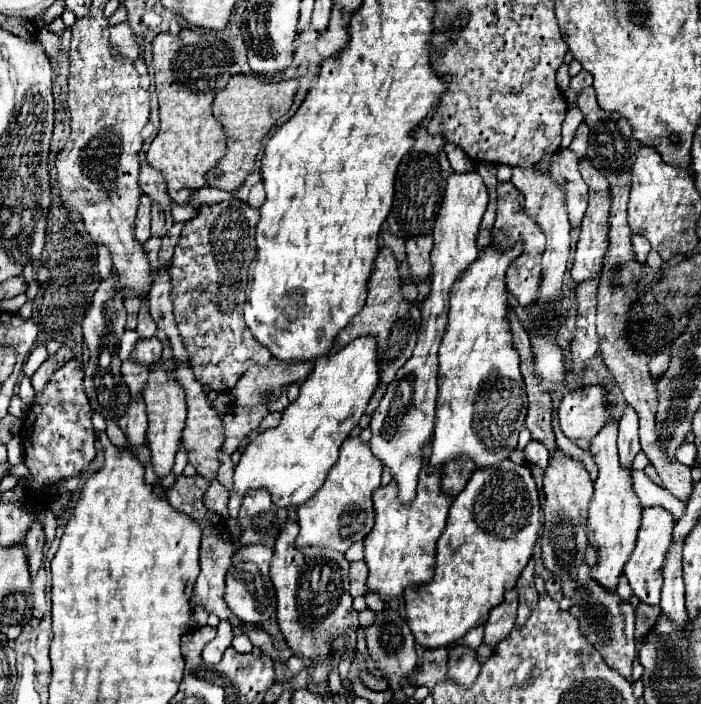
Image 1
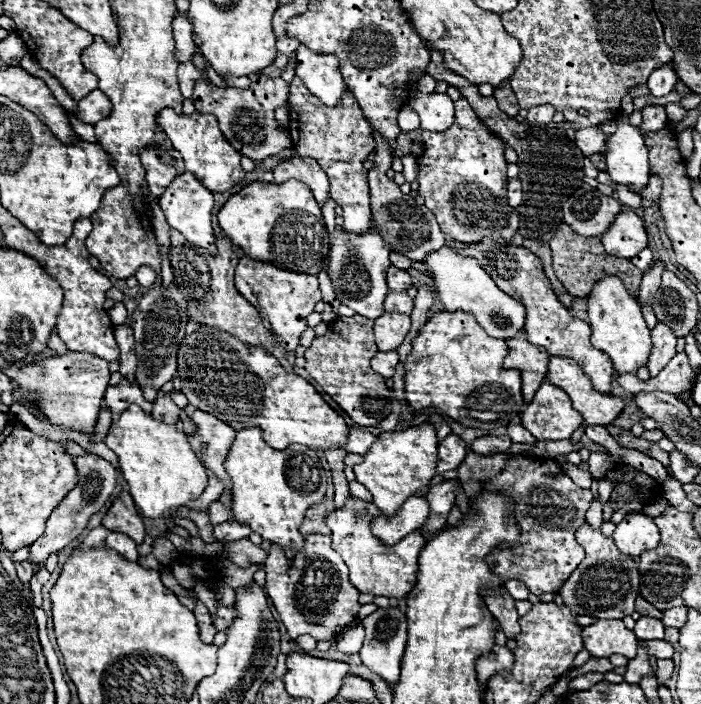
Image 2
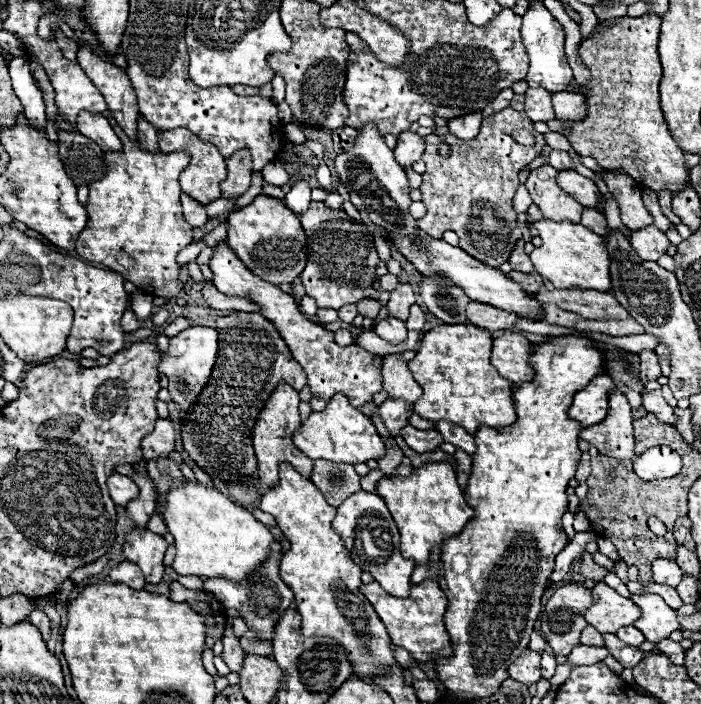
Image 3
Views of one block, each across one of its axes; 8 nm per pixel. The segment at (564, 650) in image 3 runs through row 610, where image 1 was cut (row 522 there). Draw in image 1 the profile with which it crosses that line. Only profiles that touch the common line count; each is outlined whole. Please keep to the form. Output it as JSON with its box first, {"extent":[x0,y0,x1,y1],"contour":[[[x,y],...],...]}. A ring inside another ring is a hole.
{"extent":[542,448,636,682],"contour":[[[556,448],[550,456],[544,480],[544,520],[542,520],[542,560],[544,566],[556,574],[562,582],[564,596],[574,600],[570,612],[578,618],[582,634],[592,642],[592,646],[602,654],[606,664],[618,670],[628,682],[632,682],[632,662],[636,658],[636,640],[634,640],[634,608],[628,602],[622,602],[616,592],[608,594],[600,590],[592,578],[588,578],[588,564],[584,562],[584,552],[588,538],[584,534],[588,502],[592,498],[592,480],[582,462],[566,456]]]}

